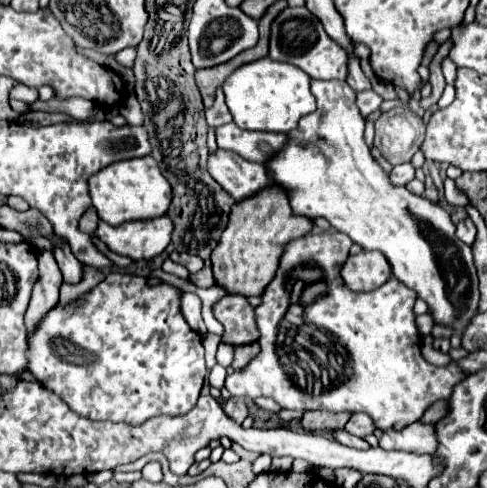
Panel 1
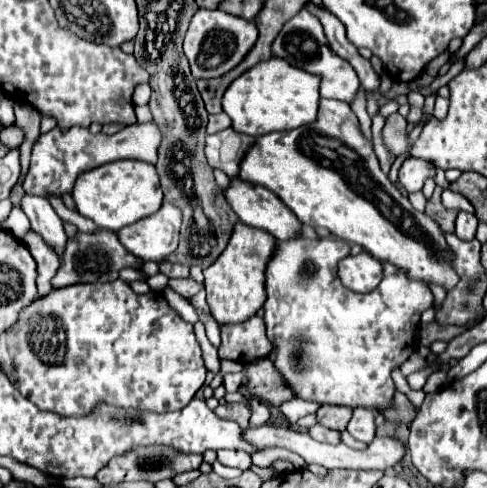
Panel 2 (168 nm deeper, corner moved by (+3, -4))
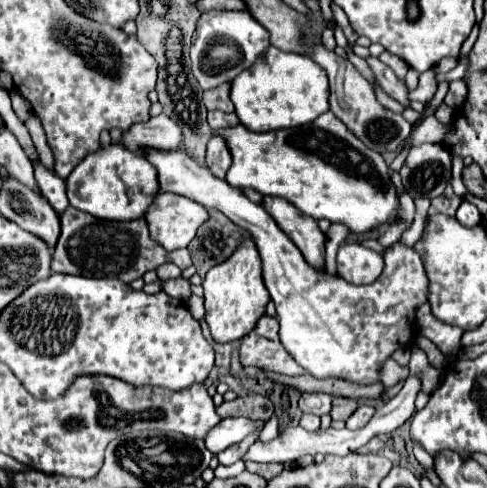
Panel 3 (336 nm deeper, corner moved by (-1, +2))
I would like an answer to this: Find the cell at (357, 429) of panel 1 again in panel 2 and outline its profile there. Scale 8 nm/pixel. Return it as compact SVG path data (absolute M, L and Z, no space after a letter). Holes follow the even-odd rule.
M353 409L353 417L347 425L347 431L359 441L371 443L375 439L375 415L373 415L373 411Z

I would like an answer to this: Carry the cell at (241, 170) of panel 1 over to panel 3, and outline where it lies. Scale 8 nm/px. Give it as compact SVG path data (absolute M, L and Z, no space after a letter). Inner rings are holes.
M265 197L265 209L269 209L269 215L293 239L293 243L303 253L305 261L313 269L323 269L325 267L325 233L319 229L317 221L301 213L297 207L289 205L289 201L279 197Z

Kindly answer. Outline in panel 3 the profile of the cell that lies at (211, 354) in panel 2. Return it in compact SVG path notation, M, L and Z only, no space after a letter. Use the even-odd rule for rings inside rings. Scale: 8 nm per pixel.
M193 295L193 297L189 297L189 299L185 301L185 305L187 305L187 309L191 311L191 315L193 315L197 321L203 319L203 315L205 315L205 309L203 309L203 297Z

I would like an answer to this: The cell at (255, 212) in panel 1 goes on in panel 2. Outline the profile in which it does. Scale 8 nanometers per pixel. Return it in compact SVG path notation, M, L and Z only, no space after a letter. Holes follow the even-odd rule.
M241 221L235 223L231 239L219 259L203 269L207 303L217 323L237 323L253 317L265 303L265 269L277 249L277 239L263 229L245 225Z

